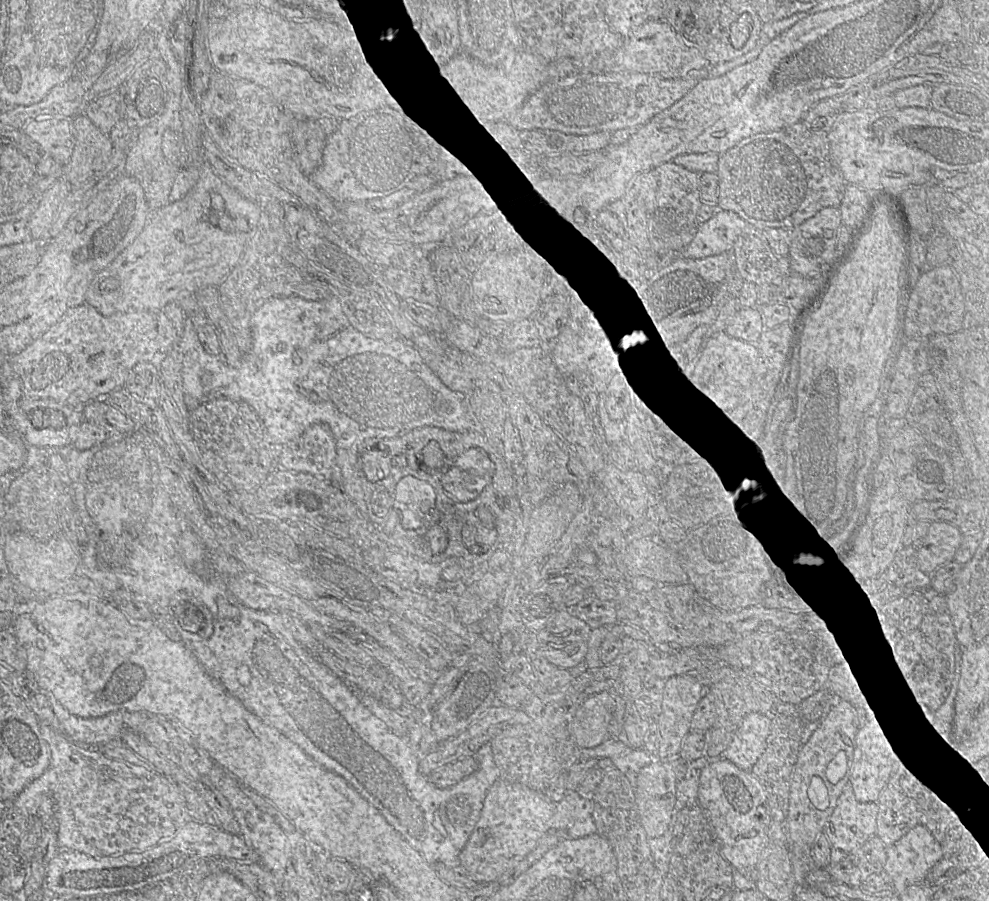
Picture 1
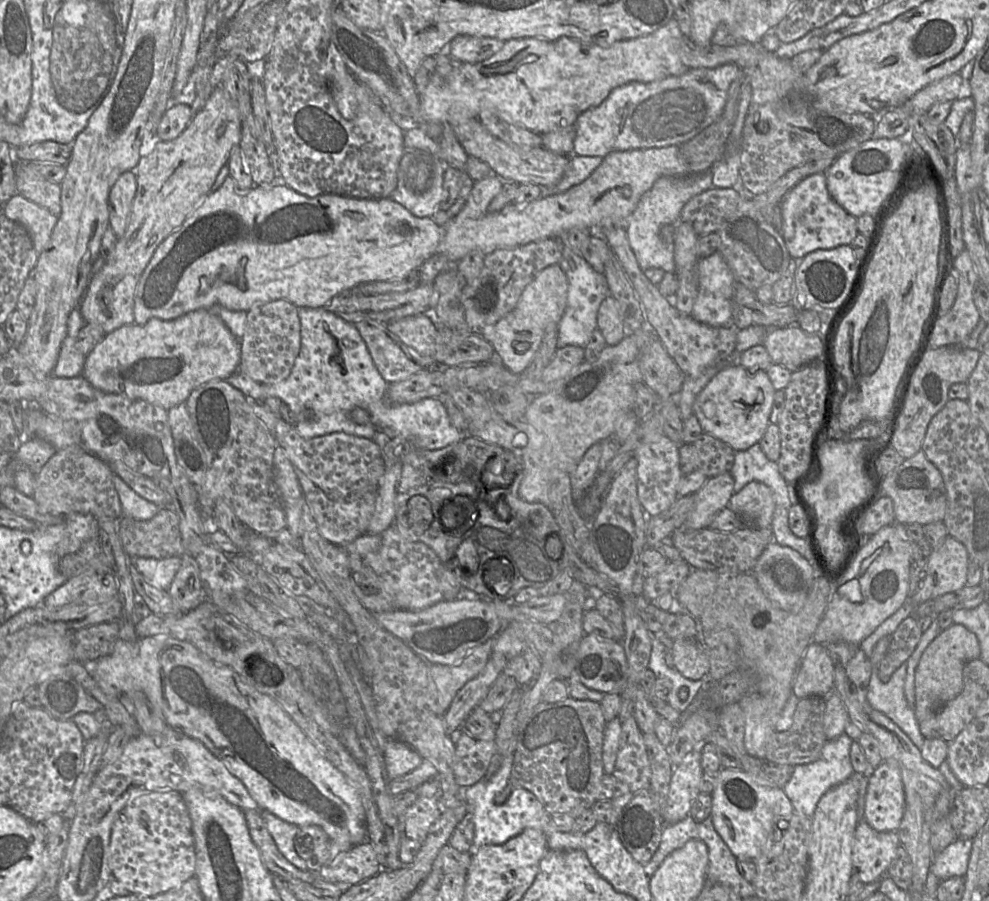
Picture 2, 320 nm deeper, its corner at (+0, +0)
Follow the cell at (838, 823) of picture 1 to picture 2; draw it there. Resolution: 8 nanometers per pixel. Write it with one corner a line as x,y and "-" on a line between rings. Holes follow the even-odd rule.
860,818
854,833
852,867
864,884
880,881
896,855
900,841
897,831
878,832

